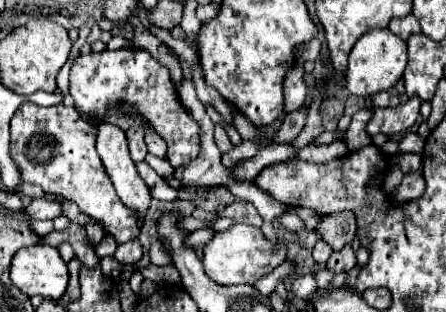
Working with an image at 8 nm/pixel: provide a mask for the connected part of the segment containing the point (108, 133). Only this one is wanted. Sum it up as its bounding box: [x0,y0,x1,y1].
[96,123,152,217]

